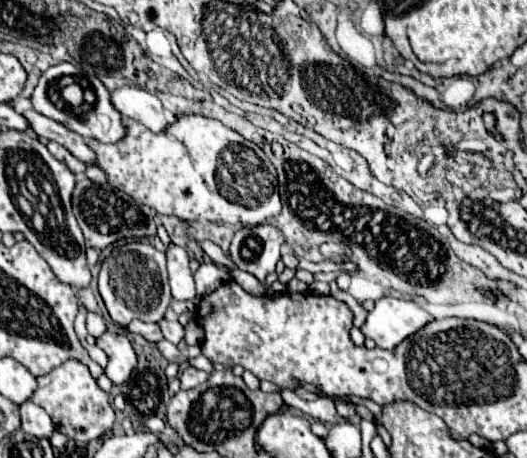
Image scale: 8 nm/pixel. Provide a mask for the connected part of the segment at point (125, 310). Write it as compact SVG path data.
M145 242L125 244L121 248L115 248L105 258L99 272L99 292L113 322L125 326L135 318L143 322L163 320L163 314L173 300L167 284L165 266L167 266L165 254L161 254L151 244L145 244Z

